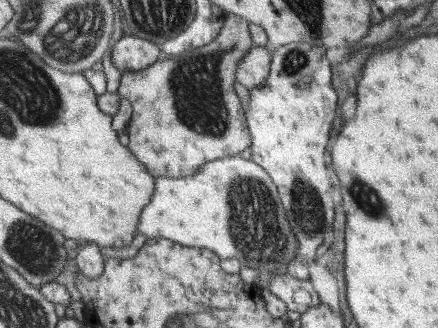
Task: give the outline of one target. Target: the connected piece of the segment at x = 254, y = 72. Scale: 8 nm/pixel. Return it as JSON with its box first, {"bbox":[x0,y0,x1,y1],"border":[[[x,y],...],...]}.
{"bbox":[237,45,272,90],"border":[[[255,45],[238,66],[237,80],[248,90],[266,84],[271,72],[272,52],[267,47]]]}

